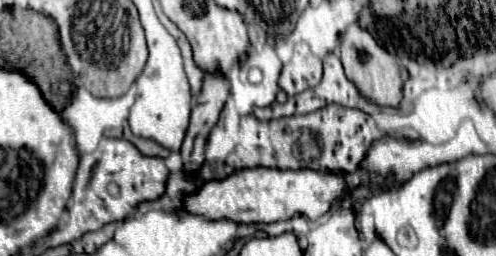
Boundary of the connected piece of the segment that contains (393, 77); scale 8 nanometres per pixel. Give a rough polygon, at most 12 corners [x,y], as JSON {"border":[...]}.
{"border":[[368,31],[340,37],[346,77],[380,107],[402,101],[398,57]]}

